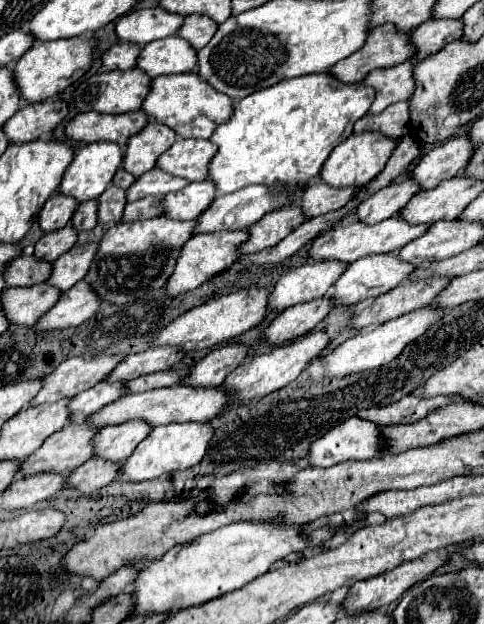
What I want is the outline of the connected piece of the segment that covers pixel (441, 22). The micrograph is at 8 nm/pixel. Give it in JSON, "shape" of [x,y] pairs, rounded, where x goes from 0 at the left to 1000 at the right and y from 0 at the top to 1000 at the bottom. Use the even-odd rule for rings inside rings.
{"shape":[[[952,29],[882,32],[878,38],[870,38],[866,45],[853,48],[853,64],[862,67],[862,74],[870,74],[870,87],[862,87],[862,93],[853,93],[853,99],[874,96],[878,90],[886,90],[895,83],[907,83],[915,74],[924,74],[928,67],[936,67],[952,58],[957,58]]]}

